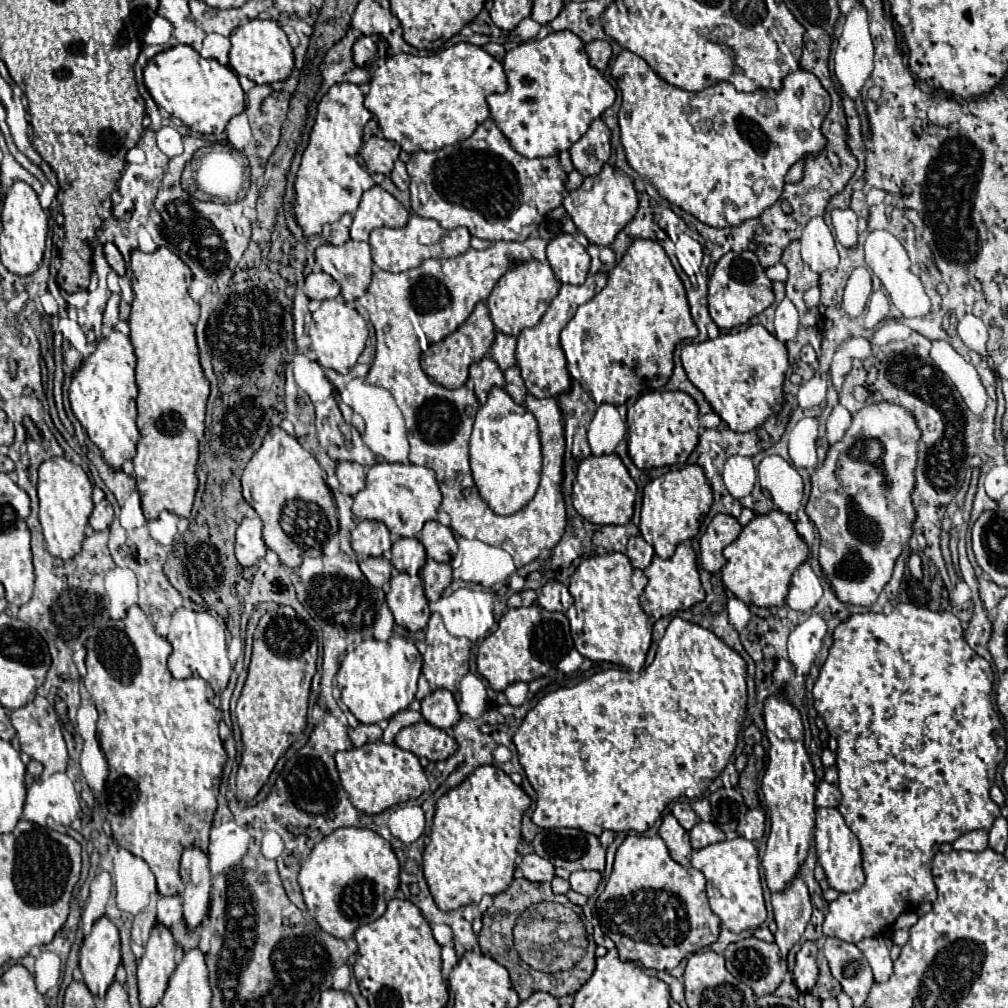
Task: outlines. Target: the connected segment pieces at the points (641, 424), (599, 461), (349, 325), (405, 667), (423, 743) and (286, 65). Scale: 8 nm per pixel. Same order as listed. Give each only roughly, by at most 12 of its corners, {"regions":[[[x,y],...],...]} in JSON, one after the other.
{"regions":[[[647,392],[627,410],[637,468],[685,464],[699,408]],[[617,454],[589,456],[573,506],[591,524],[627,524],[635,482]],[[325,300],[307,334],[317,362],[347,374],[369,328],[349,304]],[[401,636],[363,640],[339,668],[361,724],[407,710],[421,654]],[[425,720],[403,728],[395,744],[429,762],[457,750],[445,730]],[[275,20],[231,34],[229,66],[257,84],[285,80],[293,48]]]}

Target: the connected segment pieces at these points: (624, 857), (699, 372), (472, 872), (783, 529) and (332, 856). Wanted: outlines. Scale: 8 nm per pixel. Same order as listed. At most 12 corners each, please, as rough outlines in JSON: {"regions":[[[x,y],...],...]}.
{"regions":[[[629,834],[597,900],[623,962],[717,942],[705,876]],[[761,324],[687,344],[689,380],[733,432],[783,404],[787,348]],[[479,766],[437,800],[439,910],[511,886],[529,796]],[[771,510],[723,550],[723,584],[763,608],[785,604],[809,548]],[[337,828],[303,862],[307,910],[335,938],[375,922],[399,862],[373,830]]]}

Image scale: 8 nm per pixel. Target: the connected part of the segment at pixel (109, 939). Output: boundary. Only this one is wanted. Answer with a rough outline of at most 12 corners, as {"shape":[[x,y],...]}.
{"shape":[[99,918],[79,952],[83,982],[103,998],[121,964],[119,930]]}

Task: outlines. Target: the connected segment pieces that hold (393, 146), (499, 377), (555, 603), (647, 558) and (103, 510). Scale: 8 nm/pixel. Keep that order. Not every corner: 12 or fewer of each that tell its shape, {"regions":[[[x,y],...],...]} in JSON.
{"regions":[[[383,136],[361,148],[365,168],[391,174],[401,146]],[[491,358],[473,362],[469,380],[479,404],[493,386],[505,386],[503,372]],[[556,580],[541,588],[537,604],[565,612],[573,602],[568,587]],[[643,536],[629,538],[627,556],[633,568],[645,570],[655,556]],[[101,500],[89,518],[95,532],[109,530],[113,506]]]}

